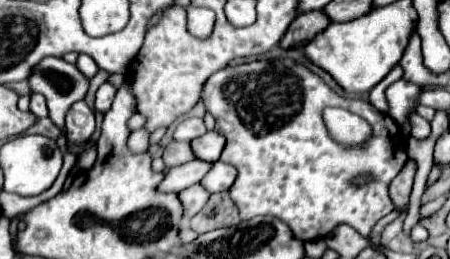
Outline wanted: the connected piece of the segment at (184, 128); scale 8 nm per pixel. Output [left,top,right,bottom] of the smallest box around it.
[174,118,206,140]

